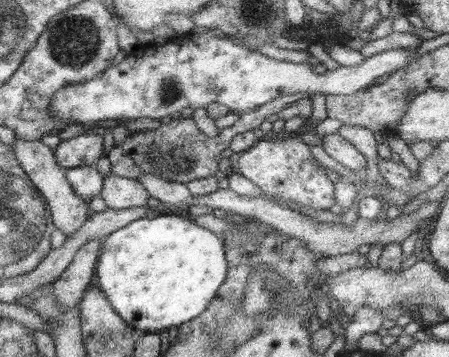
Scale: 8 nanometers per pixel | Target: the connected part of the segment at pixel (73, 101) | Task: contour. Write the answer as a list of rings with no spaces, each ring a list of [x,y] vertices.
[[[205,30],[205,31],[202,31],[202,32],[193,32],[193,33],[189,33],[189,34],[177,35],[172,41],[166,41],[165,44],[163,44],[163,45],[157,46],[157,45],[152,44],[152,45],[146,45],[146,46],[139,46],[136,50],[134,50],[132,53],[130,53],[129,56],[125,57],[120,63],[117,63],[117,65],[113,64],[111,67],[109,67],[109,69],[105,70],[104,73],[97,74],[95,78],[91,78],[90,80],[85,80],[84,82],[79,82],[75,86],[67,87],[67,89],[65,89],[65,87],[64,87],[64,89],[59,91],[59,93],[57,93],[57,95],[55,95],[55,98],[52,99],[51,114],[55,115],[56,119],[60,119],[61,121],[73,121],[73,123],[75,123],[75,124],[81,123],[81,125],[83,125],[83,126],[85,126],[86,123],[93,123],[93,121],[105,121],[105,119],[107,119],[107,121],[113,121],[113,119],[121,120],[121,121],[123,121],[123,125],[124,125],[124,121],[129,121],[129,119],[141,119],[141,117],[149,117],[149,119],[168,120],[173,115],[173,113],[177,113],[177,111],[180,112],[182,109],[185,109],[185,107],[192,107],[193,109],[197,109],[198,107],[205,108],[207,106],[211,106],[212,103],[221,103],[223,105],[226,105],[230,109],[231,112],[233,112],[237,115],[241,115],[243,113],[249,113],[250,111],[255,111],[259,106],[264,106],[265,103],[272,102],[274,99],[277,99],[277,98],[279,98],[280,96],[283,96],[283,95],[304,94],[305,98],[311,98],[312,95],[317,95],[317,94],[323,94],[325,96],[327,96],[327,95],[351,95],[351,94],[355,93],[356,91],[361,91],[362,89],[365,89],[367,86],[371,85],[372,82],[376,78],[378,78],[379,76],[385,75],[385,73],[393,73],[394,71],[397,71],[399,68],[402,68],[404,65],[407,65],[409,62],[416,60],[417,58],[412,59],[412,60],[411,60],[411,58],[413,56],[413,52],[418,47],[420,47],[420,45],[416,45],[416,47],[408,47],[407,49],[391,49],[389,51],[383,51],[381,53],[377,53],[375,55],[372,55],[371,57],[363,58],[361,65],[357,65],[355,67],[339,66],[337,69],[335,69],[333,71],[326,72],[326,73],[320,75],[320,74],[314,73],[311,70],[311,65],[309,65],[307,63],[307,61],[302,62],[302,63],[279,61],[279,60],[271,58],[271,57],[265,56],[264,54],[261,54],[257,50],[250,50],[249,48],[246,48],[245,46],[233,44],[233,42],[231,40],[228,40],[227,38],[221,39],[221,38],[215,36],[213,33],[211,33],[211,31]]]

